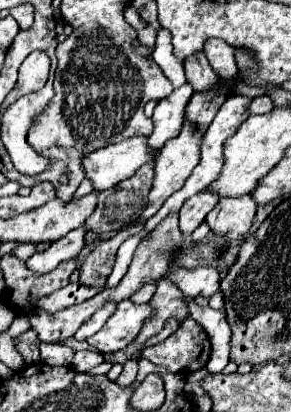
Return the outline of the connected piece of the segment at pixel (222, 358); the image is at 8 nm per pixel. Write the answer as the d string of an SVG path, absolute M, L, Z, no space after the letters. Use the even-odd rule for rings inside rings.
M188 299L188 309L190 309L190 317L196 319L210 335L212 353L206 363L206 369L210 369L210 373L220 373L230 361L228 355L230 355L232 331L226 323L226 315L222 311L214 311L210 307L198 307L192 299Z

